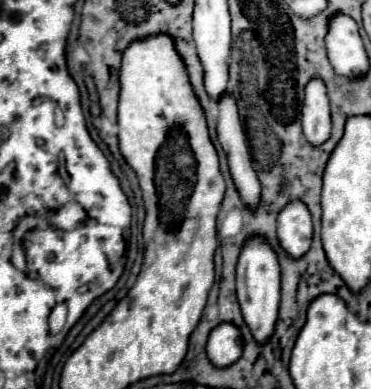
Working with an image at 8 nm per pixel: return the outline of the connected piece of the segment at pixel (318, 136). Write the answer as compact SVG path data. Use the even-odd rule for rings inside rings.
M311 78L305 86L303 100L303 134L305 138L319 146L331 134L331 116L329 116L329 96L327 86L321 78Z

